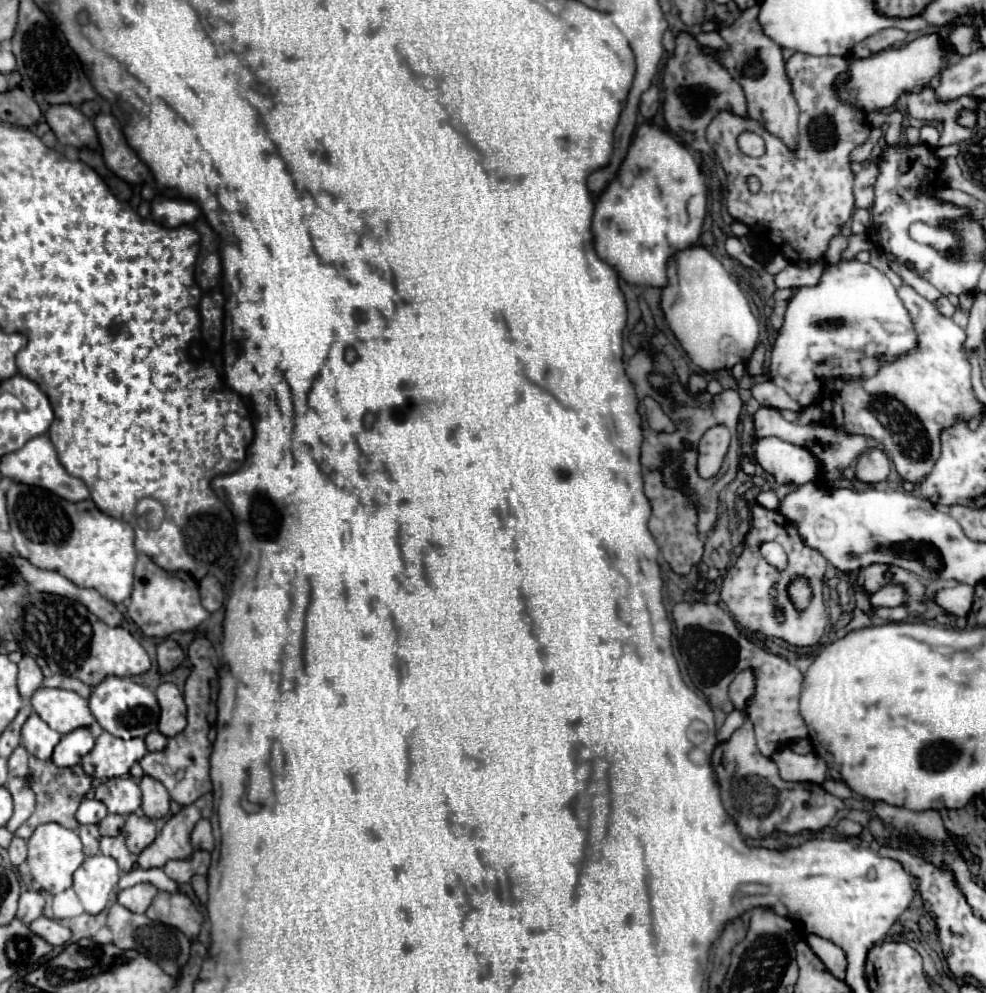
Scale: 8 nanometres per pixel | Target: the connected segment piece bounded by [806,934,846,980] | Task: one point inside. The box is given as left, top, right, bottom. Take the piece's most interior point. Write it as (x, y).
(834, 958)

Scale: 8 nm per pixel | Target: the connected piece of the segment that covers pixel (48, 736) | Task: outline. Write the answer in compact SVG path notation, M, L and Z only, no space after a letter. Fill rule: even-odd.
M36 712L30 714L20 732L20 744L40 760L50 760L52 750L60 742L60 738L62 736L52 730Z

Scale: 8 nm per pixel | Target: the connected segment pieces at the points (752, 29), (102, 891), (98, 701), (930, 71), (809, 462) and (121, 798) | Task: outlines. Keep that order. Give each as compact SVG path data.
M758 6L746 8L732 26L720 26L720 36L728 42L728 52L716 52L718 60L728 68L732 78L744 88L748 114L760 122L766 132L780 138L790 150L798 146L798 104L792 96L792 86L786 76L782 48L764 36L758 20Z
M96 854L90 856L74 872L74 890L88 914L100 914L108 904L110 892L120 880L120 868L114 858Z
M106 676L90 694L88 706L92 716L98 720L98 724L110 732L112 736L130 740L136 736L146 736L148 732L158 730L158 718L160 718L160 706L148 688L132 682L130 678L120 678L120 676Z
M938 32L922 34L900 48L886 48L868 58L848 58L850 74L846 74L846 86L838 86L838 90L842 90L842 98L848 98L848 90L856 88L858 96L852 102L866 114L874 110L880 112L892 108L902 94L922 92L924 88L932 86L932 82L954 58L958 58L956 50L946 46Z
M762 438L756 442L756 462L774 476L776 484L804 486L818 478L818 460L802 446L780 438Z
M130 776L104 780L96 788L96 800L104 802L112 814L132 814L140 808L142 792Z

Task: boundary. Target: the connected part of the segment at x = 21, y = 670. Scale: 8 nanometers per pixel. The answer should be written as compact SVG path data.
M24 656L18 664L18 692L22 698L30 698L42 686L42 672L34 658Z

